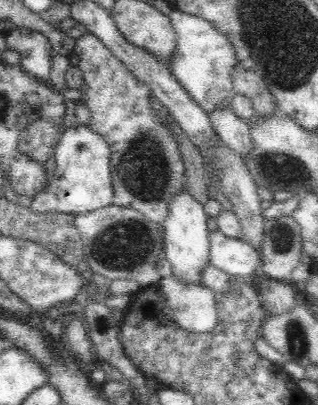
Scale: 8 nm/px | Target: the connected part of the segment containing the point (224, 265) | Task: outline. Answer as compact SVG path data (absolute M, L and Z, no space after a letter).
M220 231L209 232L209 263L230 277L254 281L261 255L243 239L230 239Z

